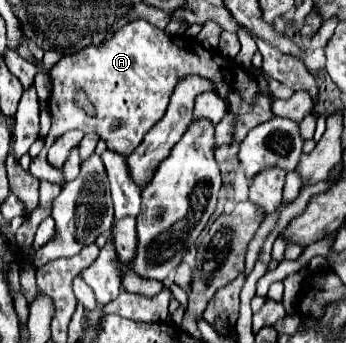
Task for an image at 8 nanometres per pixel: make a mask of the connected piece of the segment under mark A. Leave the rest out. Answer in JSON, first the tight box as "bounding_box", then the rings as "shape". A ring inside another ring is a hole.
{"bounding_box":[30,20,274,182],"shape":[[[136,20],[120,28],[110,40],[102,42],[100,46],[88,46],[72,56],[62,56],[50,70],[50,98],[48,98],[48,112],[52,118],[52,128],[48,132],[44,150],[38,158],[30,164],[30,174],[38,180],[48,182],[62,182],[62,172],[48,164],[46,154],[48,148],[68,130],[82,130],[84,134],[102,134],[100,136],[106,144],[114,146],[118,154],[132,154],[132,150],[142,142],[146,132],[166,114],[172,90],[180,80],[186,76],[200,76],[208,78],[214,84],[214,92],[226,102],[228,112],[236,116],[234,120],[234,142],[242,142],[248,130],[254,126],[268,122],[274,118],[272,114],[272,100],[260,94],[258,80],[240,64],[236,64],[236,78],[234,78],[234,64],[226,58],[220,58],[214,50],[204,50],[196,38],[182,38],[182,36],[168,36],[160,28],[152,26],[150,22]],[[78,90],[84,90],[96,108],[96,116],[90,118],[74,104],[74,96]]]}

